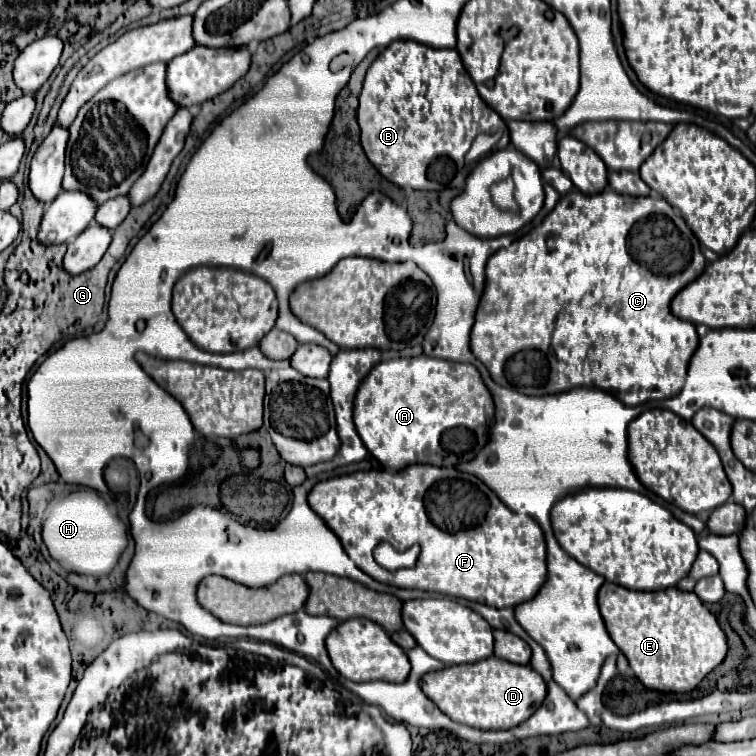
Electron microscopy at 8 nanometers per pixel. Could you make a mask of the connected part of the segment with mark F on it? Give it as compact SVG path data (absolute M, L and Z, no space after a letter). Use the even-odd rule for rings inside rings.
M410 465L400 473L378 469L356 471L352 475L320 481L310 491L308 503L340 537L350 559L376 581L404 589L438 591L498 609L516 607L534 599L546 583L546 541L540 525L528 515L512 513L478 477L460 473L456 467ZM380 542L388 542L397 550L406 550L414 543L420 543L422 553L418 565L394 573L384 571L376 561L372 561L372 549Z

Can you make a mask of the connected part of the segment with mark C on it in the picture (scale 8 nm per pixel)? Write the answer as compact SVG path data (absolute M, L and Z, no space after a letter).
M606 189L598 195L582 195L580 191L564 195L556 207L546 215L546 219L534 227L530 233L510 243L510 247L496 251L486 265L486 289L478 305L476 323L470 335L472 353L488 367L492 379L504 387L512 387L526 395L554 395L560 391L568 391L572 387L600 387L610 395L616 395L624 405L640 405L650 399L670 399L678 395L684 387L688 363L698 347L698 333L694 323L682 321L672 315L670 301L678 291L682 291L688 283L698 279L706 267L706 259L700 249L700 241L684 223L684 217L678 215L666 199L650 199L650 197L630 197L614 193Z

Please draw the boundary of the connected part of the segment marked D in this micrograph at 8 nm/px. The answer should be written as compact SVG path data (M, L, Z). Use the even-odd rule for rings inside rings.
M488 657L468 665L450 665L442 671L426 673L420 679L420 687L450 719L484 731L518 727L546 699L546 683L542 675L538 675L530 665L508 663L498 657Z

